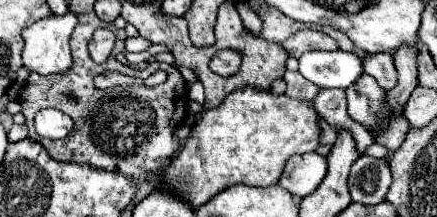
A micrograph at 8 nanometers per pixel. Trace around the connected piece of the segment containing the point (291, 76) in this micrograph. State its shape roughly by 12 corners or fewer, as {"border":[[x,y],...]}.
{"border":[[285,71],[287,97],[313,103],[321,91],[299,71]]}

